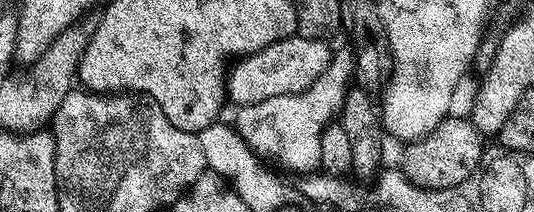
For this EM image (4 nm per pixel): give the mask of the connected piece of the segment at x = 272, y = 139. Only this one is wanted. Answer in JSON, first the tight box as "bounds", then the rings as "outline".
{"bounds":[237,49,354,174],"outline":[[[347,49],[339,53],[337,50],[331,56],[330,66],[323,71],[320,79],[316,79],[316,83],[312,83],[312,87],[292,95],[276,95],[260,103],[243,105],[237,110],[237,133],[254,153],[283,161],[288,168],[296,169],[299,174],[313,173],[319,168],[321,133],[339,112],[354,76],[354,53]]]}

